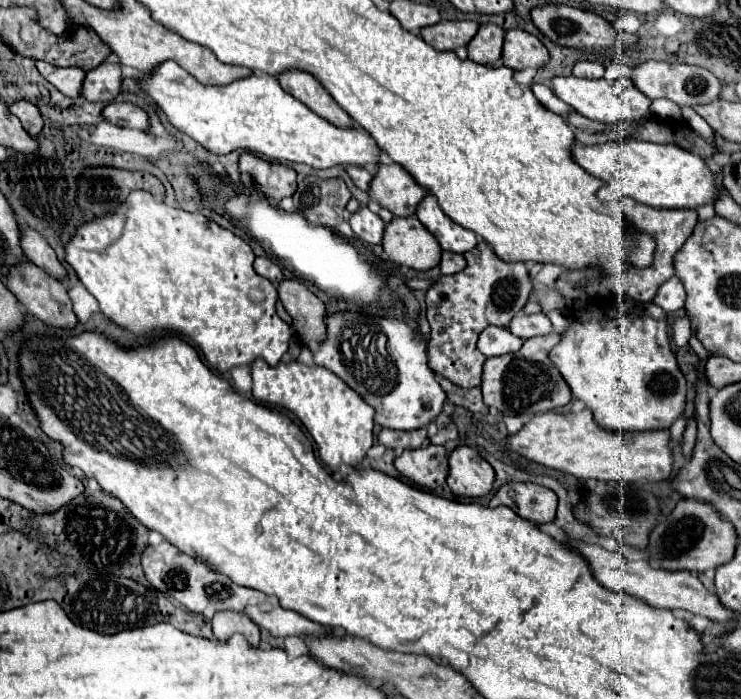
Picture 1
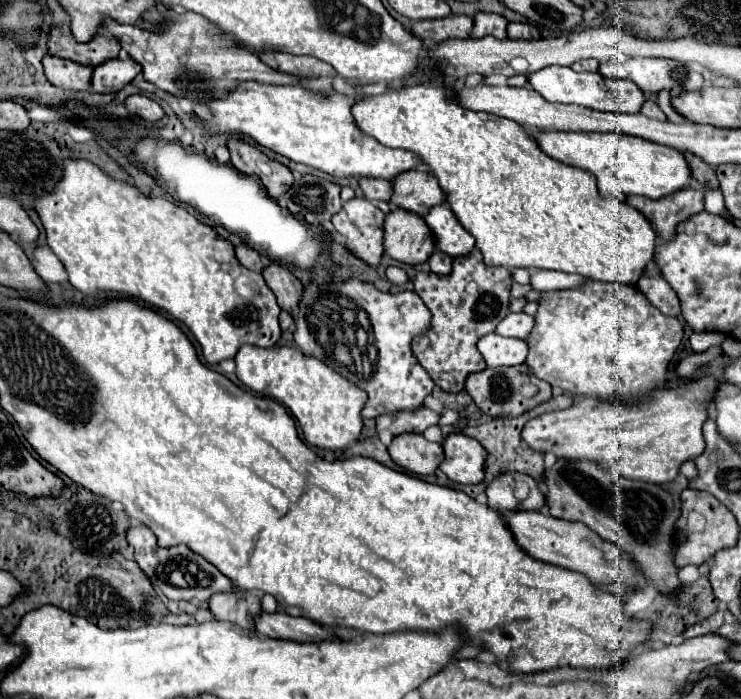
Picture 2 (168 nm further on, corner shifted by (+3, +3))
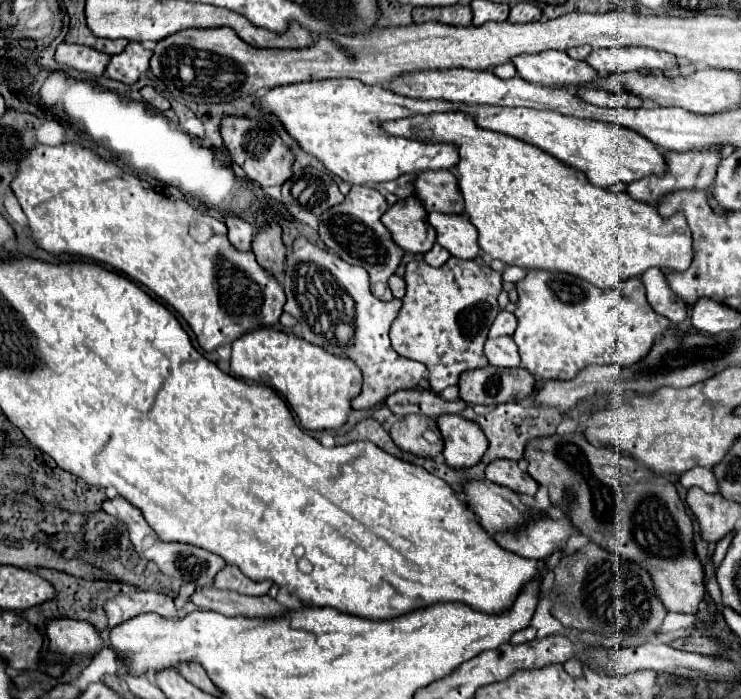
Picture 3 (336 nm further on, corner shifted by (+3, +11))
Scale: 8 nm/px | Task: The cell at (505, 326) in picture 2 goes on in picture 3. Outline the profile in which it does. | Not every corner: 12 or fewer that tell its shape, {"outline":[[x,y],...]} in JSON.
{"outline":[[500,312],[490,326],[488,338],[512,336],[516,316]]}

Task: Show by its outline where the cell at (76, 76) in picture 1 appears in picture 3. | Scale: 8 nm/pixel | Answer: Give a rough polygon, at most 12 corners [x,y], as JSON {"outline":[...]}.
{"outline":[[60,44],[56,62],[104,74],[108,56],[88,46]]}

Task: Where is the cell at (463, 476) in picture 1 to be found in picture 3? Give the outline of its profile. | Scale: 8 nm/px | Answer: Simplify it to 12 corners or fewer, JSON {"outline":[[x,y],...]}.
{"outline":[[460,414],[438,416],[444,460],[478,464],[488,448],[482,428]]}

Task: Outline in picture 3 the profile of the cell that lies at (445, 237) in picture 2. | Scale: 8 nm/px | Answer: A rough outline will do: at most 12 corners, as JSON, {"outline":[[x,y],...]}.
{"outline":[[432,212],[436,242],[460,260],[480,252],[464,214]]}

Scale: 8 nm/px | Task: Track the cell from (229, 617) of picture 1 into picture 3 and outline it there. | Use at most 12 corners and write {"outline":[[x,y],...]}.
{"outline":[[226,564],[214,588],[264,596],[272,582],[254,582],[240,568]]}

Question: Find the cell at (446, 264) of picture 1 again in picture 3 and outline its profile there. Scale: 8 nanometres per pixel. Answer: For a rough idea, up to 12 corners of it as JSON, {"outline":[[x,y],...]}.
{"outline":[[440,244],[424,254],[430,266],[442,266],[450,258],[448,250]]}

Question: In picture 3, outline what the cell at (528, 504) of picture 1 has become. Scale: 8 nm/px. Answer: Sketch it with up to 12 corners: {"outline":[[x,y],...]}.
{"outline":[[494,460],[486,478],[524,496],[534,496],[536,480],[514,460]]}

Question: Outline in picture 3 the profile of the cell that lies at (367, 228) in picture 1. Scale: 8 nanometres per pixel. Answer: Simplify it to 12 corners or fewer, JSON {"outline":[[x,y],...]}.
{"outline":[[352,186],[320,216],[320,240],[370,274],[392,300],[388,278],[404,250],[380,220],[376,188]]}

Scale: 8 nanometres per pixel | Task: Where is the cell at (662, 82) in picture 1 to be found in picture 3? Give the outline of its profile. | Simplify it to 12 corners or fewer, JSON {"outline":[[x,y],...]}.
{"outline":[[602,48],[588,54],[600,76],[666,70],[676,56],[652,48]]}

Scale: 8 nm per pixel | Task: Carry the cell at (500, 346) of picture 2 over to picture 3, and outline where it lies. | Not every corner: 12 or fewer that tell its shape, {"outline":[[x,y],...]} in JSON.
{"outline":[[510,336],[488,338],[484,354],[492,366],[518,368],[518,348]]}

